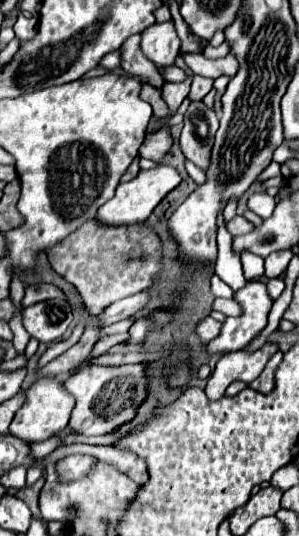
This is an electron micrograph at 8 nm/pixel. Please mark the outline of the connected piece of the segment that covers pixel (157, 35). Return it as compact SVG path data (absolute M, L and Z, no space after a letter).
M173 21L167 23L155 23L149 29L143 29L141 33L141 49L149 61L153 61L157 67L173 65L175 57L179 55L181 41L175 33Z

